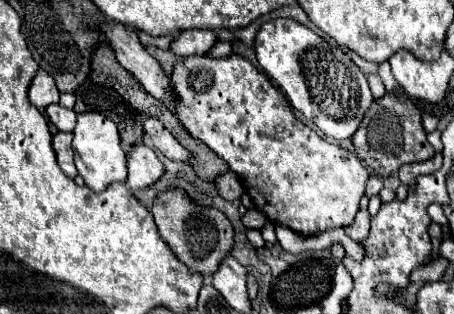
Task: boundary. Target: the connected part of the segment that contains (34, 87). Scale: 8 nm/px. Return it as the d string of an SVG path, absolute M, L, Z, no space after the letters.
M38 70L38 74L34 76L34 80L28 88L28 98L38 110L44 110L46 106L58 102L58 88L56 88L56 82L52 80L52 76L48 76L48 72Z

